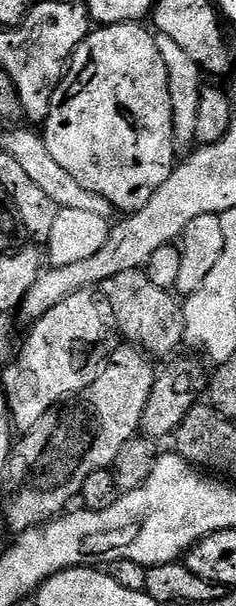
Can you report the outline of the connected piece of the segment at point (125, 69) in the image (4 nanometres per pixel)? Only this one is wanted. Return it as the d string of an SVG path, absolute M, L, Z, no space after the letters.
M124 22L114 26L103 26L89 33L83 40L83 44L77 46L77 51L70 58L65 76L51 96L51 112L43 123L43 137L47 151L51 152L55 163L59 164L64 171L69 172L83 188L109 201L113 205L114 211L117 212L142 210L147 204L147 200L151 200L151 196L155 196L157 189L163 185L163 180L167 180L167 176L171 176L175 165L173 109L171 108L171 92L167 84L167 64L163 64L163 56L159 56L156 37L152 33L149 35L143 27L144 25L135 22Z

